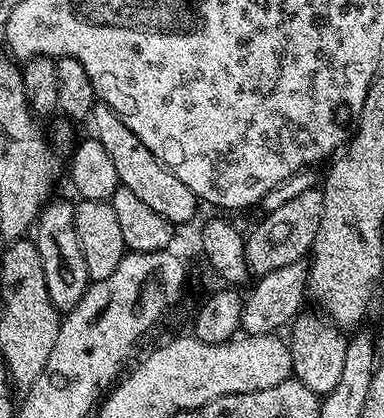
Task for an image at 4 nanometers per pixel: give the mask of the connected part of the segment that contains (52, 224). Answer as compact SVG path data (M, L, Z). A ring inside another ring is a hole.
M49 200L41 207L35 223L35 241L39 256L43 260L43 274L47 276L47 290L51 296L51 304L55 304L59 312L68 312L76 308L91 284L87 260L83 260L83 248L79 248L79 232L75 232L73 208L72 201Z

